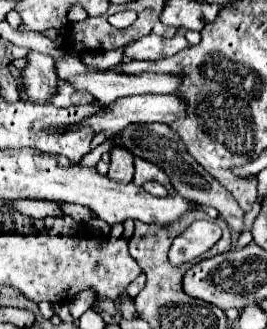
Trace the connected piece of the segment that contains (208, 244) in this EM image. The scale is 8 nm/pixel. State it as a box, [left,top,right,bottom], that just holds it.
[170,220,222,264]

